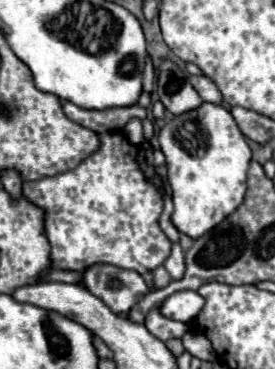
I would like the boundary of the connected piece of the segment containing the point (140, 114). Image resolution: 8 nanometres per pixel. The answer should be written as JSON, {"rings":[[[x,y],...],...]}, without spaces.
{"rings":[[[70,101],[62,103],[62,109],[66,117],[86,129],[92,129],[94,133],[106,133],[106,131],[120,131],[132,117],[144,119],[146,109],[140,105],[132,105],[130,109],[104,109],[104,111],[92,111],[92,109],[80,109]]]}

